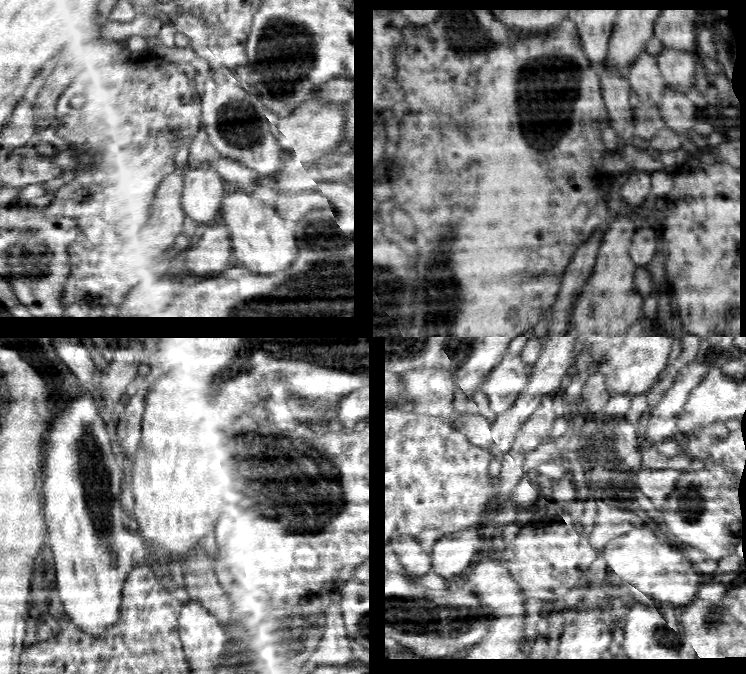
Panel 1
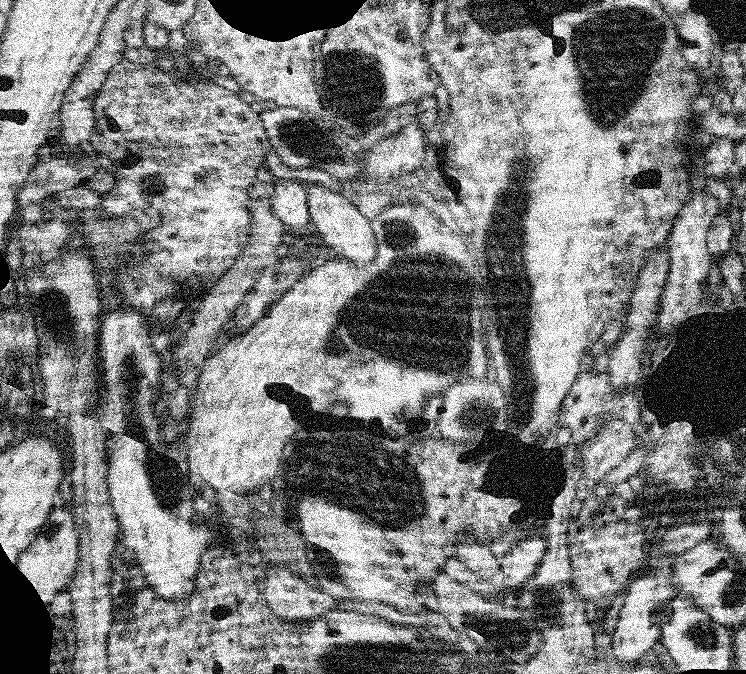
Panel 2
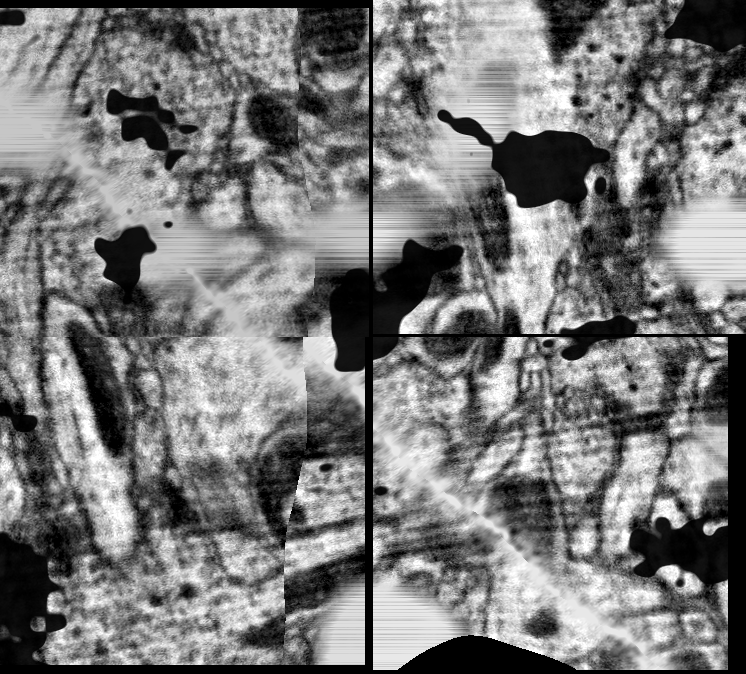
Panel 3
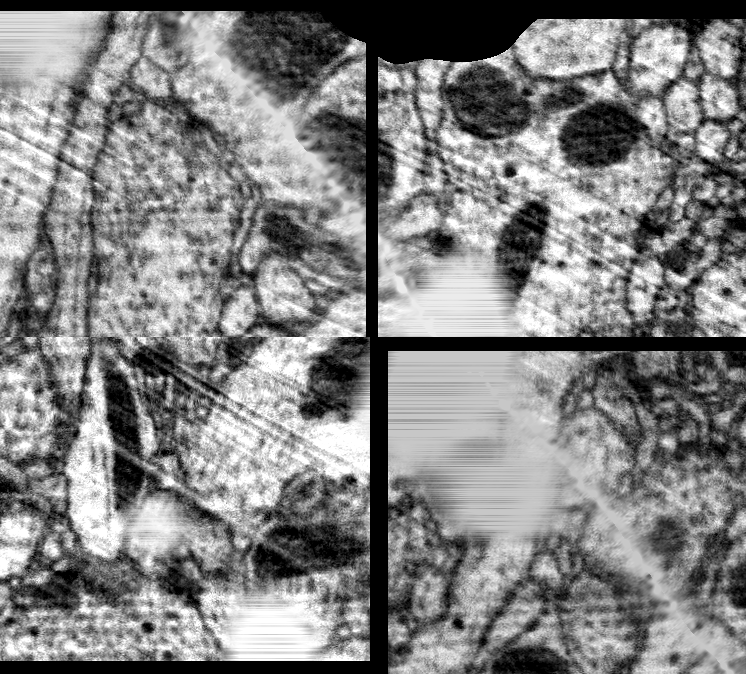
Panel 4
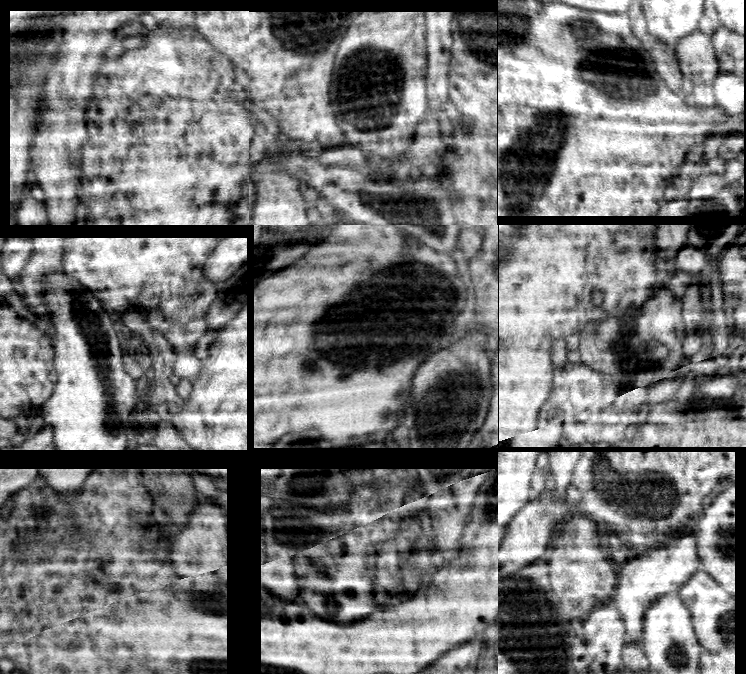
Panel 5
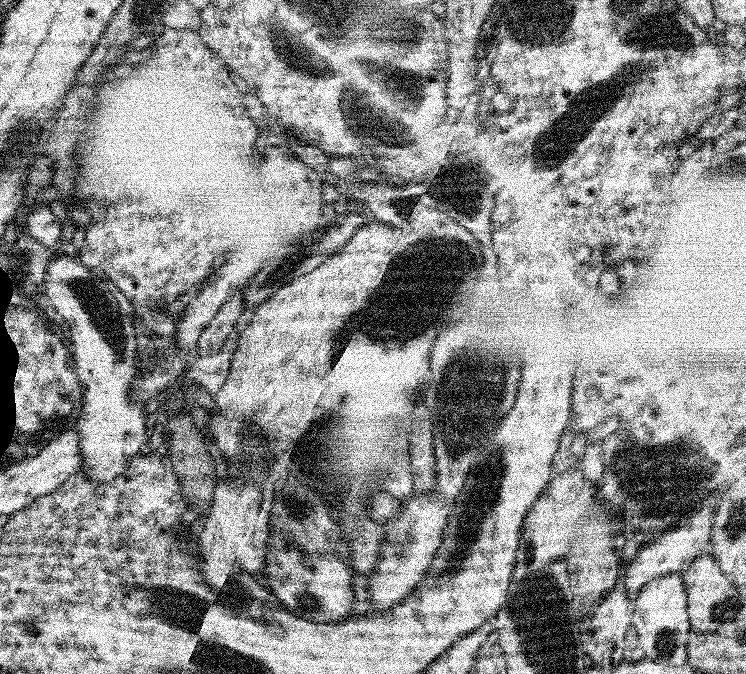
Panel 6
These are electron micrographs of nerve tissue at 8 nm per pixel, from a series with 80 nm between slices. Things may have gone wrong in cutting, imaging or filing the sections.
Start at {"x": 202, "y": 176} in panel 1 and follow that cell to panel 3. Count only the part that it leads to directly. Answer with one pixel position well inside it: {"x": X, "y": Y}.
{"x": 223, "y": 211}

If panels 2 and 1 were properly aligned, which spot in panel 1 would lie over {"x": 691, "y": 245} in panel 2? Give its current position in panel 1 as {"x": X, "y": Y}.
{"x": 615, "y": 257}

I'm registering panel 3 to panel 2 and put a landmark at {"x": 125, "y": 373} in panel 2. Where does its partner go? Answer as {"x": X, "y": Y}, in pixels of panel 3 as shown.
{"x": 82, "y": 341}

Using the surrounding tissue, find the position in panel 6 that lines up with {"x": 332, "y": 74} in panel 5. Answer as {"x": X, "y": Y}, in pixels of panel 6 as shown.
{"x": 346, "y": 91}

